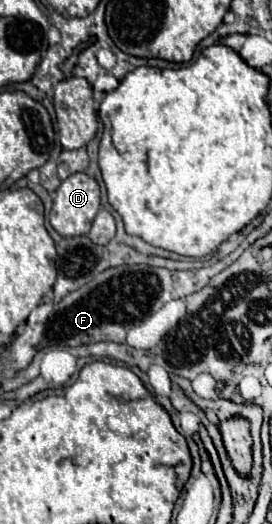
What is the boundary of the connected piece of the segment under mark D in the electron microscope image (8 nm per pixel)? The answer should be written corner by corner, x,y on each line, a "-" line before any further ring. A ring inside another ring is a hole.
74,173
60,183
54,207
50,211
50,225
62,237
86,235
100,209
100,187
94,177

